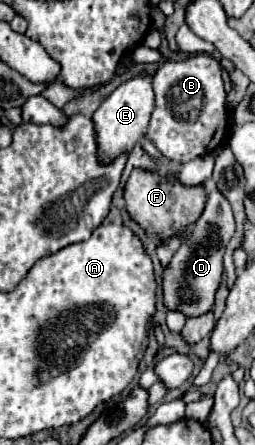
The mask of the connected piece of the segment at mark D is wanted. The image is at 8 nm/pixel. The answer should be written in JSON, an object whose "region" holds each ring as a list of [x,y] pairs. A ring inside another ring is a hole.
{"region":[[[216,187],[208,191],[204,213],[194,225],[188,237],[180,241],[170,267],[164,271],[164,305],[166,309],[180,309],[186,317],[198,317],[212,309],[214,295],[222,283],[222,255],[236,231],[230,201]]]}

